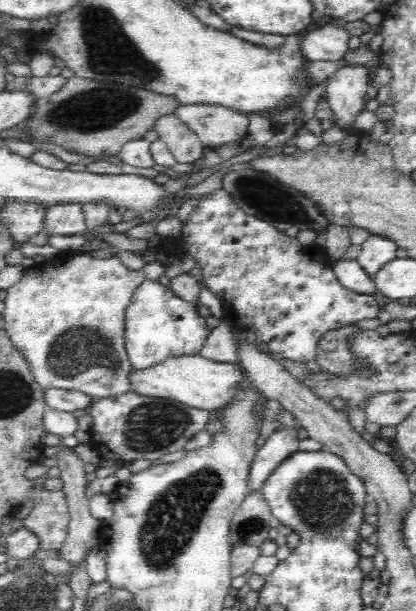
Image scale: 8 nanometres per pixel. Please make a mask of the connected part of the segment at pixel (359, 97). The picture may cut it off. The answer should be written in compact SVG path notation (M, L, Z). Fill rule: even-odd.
M347 64L328 78L322 95L330 104L336 126L350 130L351 124L365 107L368 100L367 88L373 75L366 66Z

